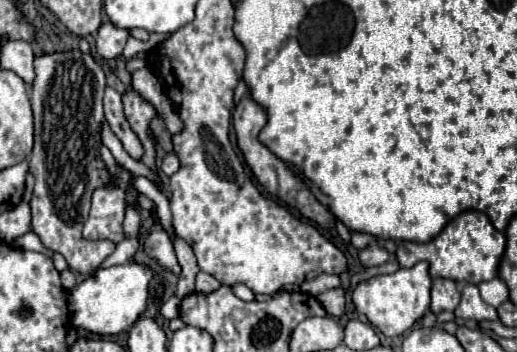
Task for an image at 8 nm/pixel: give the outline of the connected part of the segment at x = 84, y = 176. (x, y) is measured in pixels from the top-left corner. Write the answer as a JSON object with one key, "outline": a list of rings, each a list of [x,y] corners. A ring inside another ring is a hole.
{"outline":[[[81,51],[39,57],[35,59],[35,73],[37,77],[31,87],[35,147],[29,161],[29,171],[35,175],[31,231],[39,235],[47,249],[61,253],[71,271],[89,277],[115,251],[113,241],[87,241],[81,235],[93,189],[115,181],[99,157],[105,73],[91,55]]]}

